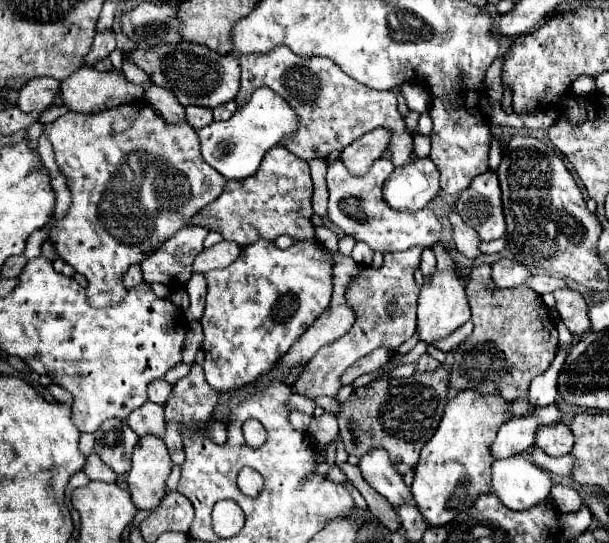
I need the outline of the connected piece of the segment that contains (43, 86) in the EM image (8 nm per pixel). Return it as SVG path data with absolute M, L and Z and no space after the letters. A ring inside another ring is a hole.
M37 77L31 79L21 91L17 99L17 107L23 113L33 113L33 111L45 111L47 107L53 105L53 99L59 91L59 81L51 77Z

